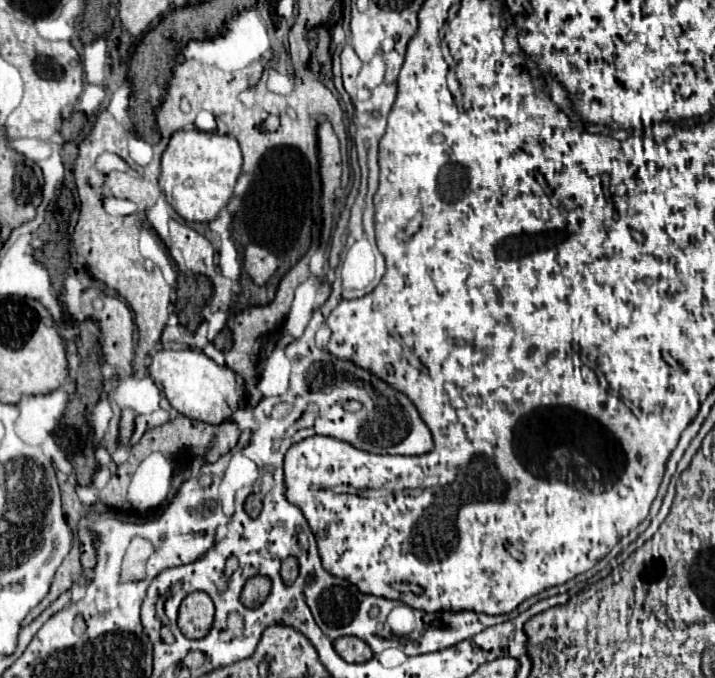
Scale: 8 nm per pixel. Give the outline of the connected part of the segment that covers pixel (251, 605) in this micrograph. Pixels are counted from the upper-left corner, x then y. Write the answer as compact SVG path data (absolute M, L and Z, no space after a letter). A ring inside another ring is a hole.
M252 577L244 585L240 599L248 609L256 609L266 601L266 597L270 595L270 589L272 589L272 581L268 577Z

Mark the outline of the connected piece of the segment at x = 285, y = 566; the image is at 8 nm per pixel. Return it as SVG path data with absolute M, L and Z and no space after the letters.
M286 557L282 561L282 579L284 579L284 583L292 583L296 577L298 577L298 559Z

